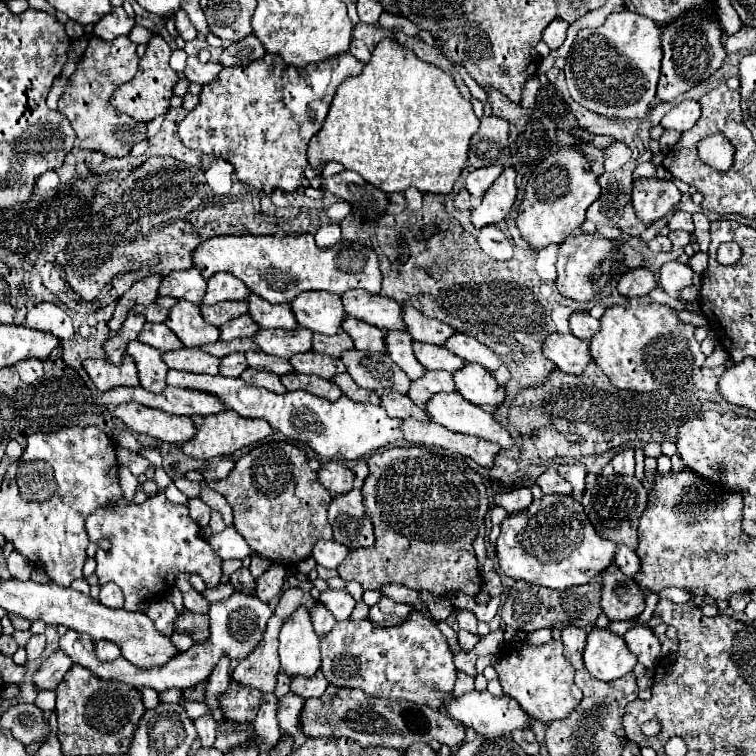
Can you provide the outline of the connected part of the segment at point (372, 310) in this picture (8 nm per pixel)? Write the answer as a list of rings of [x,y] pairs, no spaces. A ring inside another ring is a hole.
[[[354,289],[342,295],[342,305],[346,307],[348,315],[360,321],[366,321],[374,327],[404,331],[404,323],[400,317],[402,305],[394,299],[388,299],[370,291]]]

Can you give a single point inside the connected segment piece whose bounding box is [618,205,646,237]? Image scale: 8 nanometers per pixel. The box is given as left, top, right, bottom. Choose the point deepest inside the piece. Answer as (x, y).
(630, 224)

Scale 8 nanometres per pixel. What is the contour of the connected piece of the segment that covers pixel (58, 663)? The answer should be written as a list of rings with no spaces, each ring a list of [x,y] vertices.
[[[56,649],[56,651],[42,663],[40,671],[36,671],[36,675],[34,675],[32,681],[34,681],[34,685],[36,685],[38,689],[56,689],[58,683],[60,683],[60,679],[64,679],[66,671],[68,671],[72,665],[74,665],[72,659],[70,659],[66,653],[62,653],[60,649]]]

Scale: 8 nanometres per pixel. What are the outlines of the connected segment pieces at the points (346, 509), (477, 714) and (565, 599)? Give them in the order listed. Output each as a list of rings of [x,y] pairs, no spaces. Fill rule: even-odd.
[[[360,489],[336,495],[328,509],[328,521],[334,527],[336,543],[342,543],[350,549],[374,545],[374,531],[370,517],[364,511]]]
[[[472,691],[466,693],[462,697],[452,697],[452,693],[444,699],[444,709],[448,711],[450,717],[462,721],[466,727],[474,729],[478,735],[484,737],[500,737],[500,735],[508,735],[512,729],[518,727],[528,727],[530,717],[520,709],[520,705],[512,699],[512,697],[494,697],[488,691]]]
[[[594,577],[590,583],[580,587],[570,587],[566,591],[550,591],[546,587],[516,581],[510,587],[508,599],[502,607],[502,621],[510,625],[512,629],[524,631],[524,633],[532,633],[544,627],[560,629],[560,631],[568,625],[590,627],[596,623],[596,617],[602,613],[598,599],[600,599],[600,577]]]

